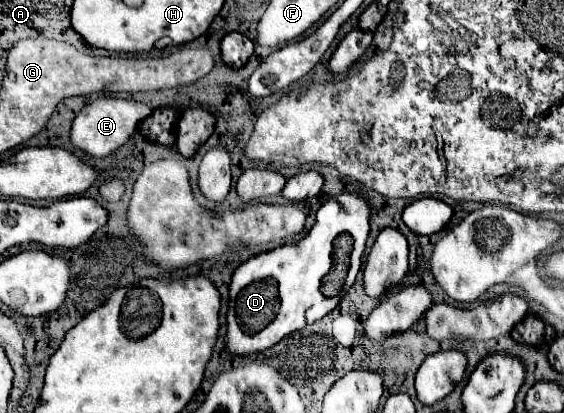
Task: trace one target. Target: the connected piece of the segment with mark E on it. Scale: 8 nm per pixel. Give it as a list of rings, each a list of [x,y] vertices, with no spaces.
[[[95,99],[93,103],[85,105],[73,119],[71,143],[91,157],[107,157],[123,143],[127,143],[137,125],[151,113],[153,109],[149,109],[145,103],[135,103],[127,99]]]

